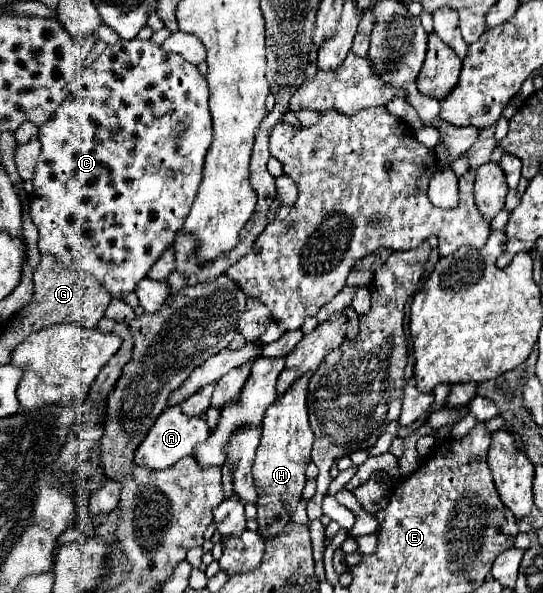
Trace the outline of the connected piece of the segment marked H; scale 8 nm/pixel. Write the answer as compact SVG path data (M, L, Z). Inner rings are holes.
M311 373L307 377L299 377L283 397L277 397L275 403L267 409L265 419L261 423L263 435L257 447L255 463L253 463L253 477L255 485L259 487L259 503L257 503L257 523L259 535L263 539L271 535L279 535L283 527L291 521L291 513L301 497L305 485L305 467L311 461L311 445L313 445L313 431L307 419L307 385Z

